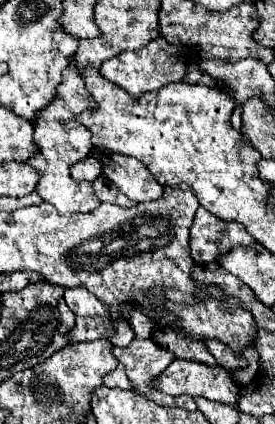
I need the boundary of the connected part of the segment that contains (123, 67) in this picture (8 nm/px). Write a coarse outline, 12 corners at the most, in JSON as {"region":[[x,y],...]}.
{"region":[[162,36],[102,62],[134,98],[182,80],[186,60]]}

